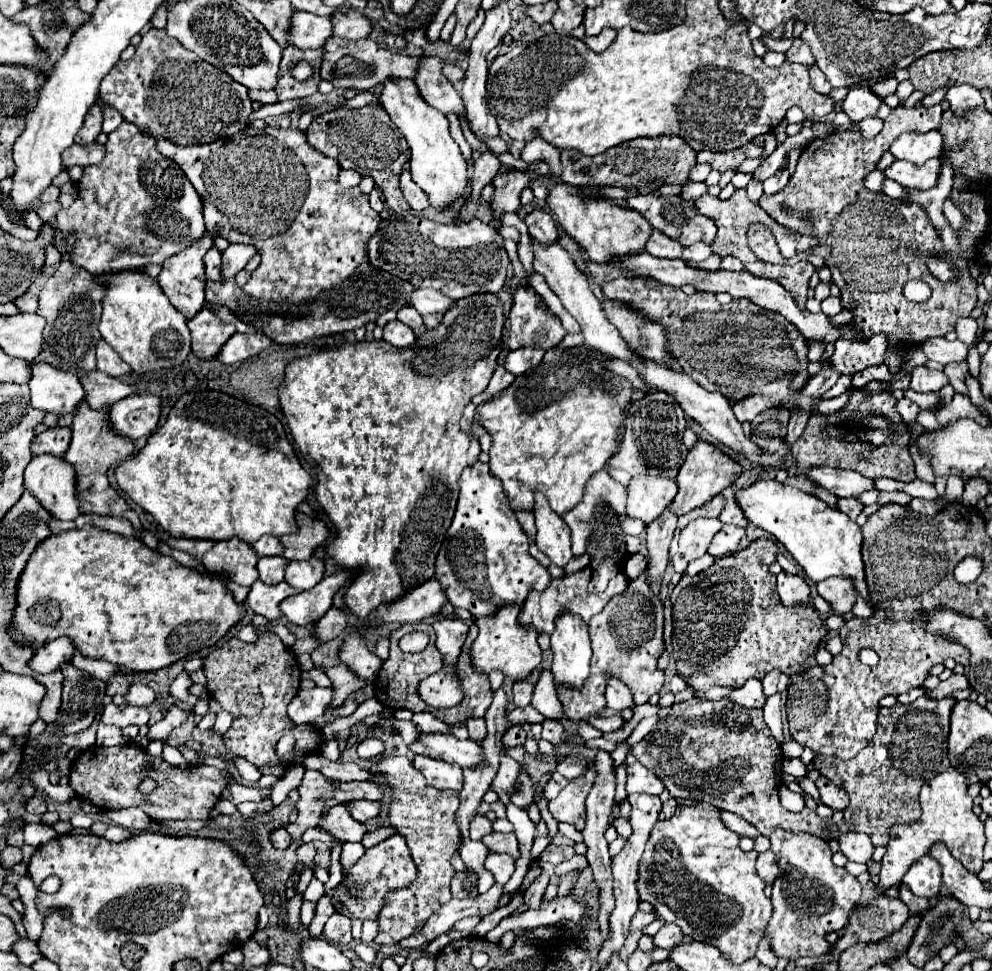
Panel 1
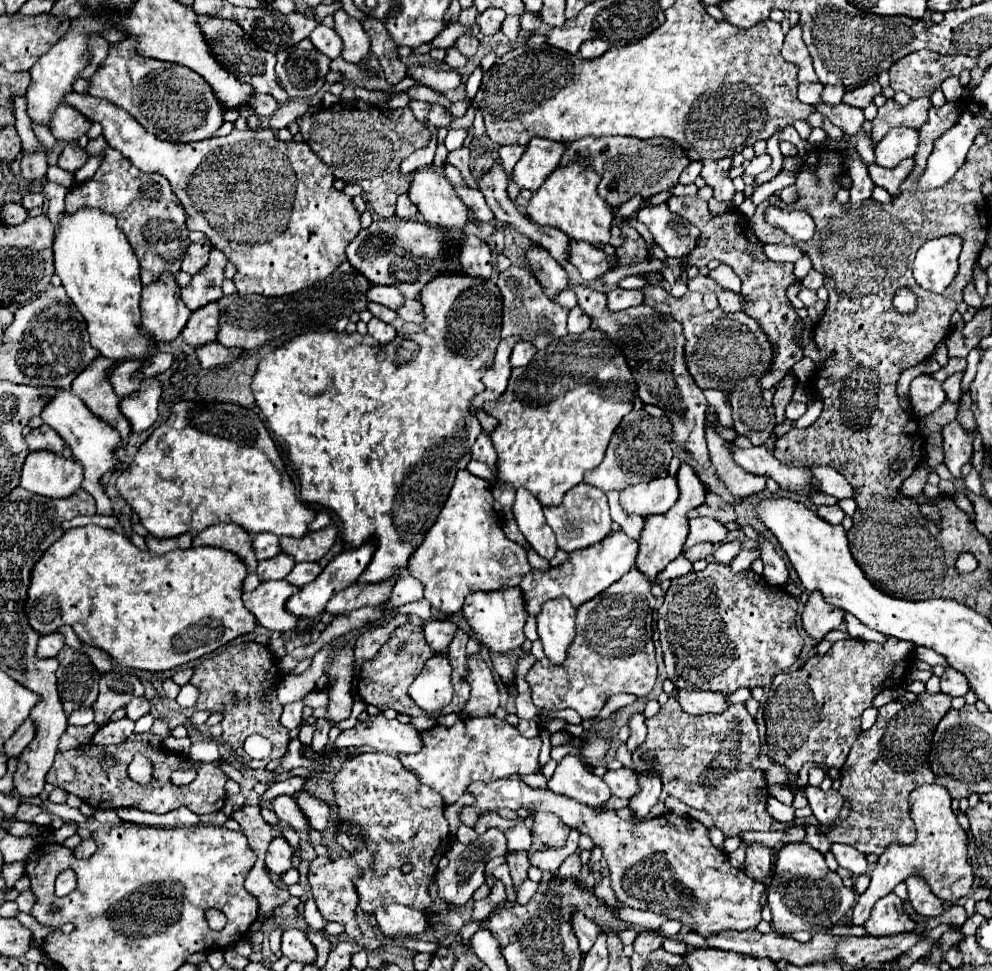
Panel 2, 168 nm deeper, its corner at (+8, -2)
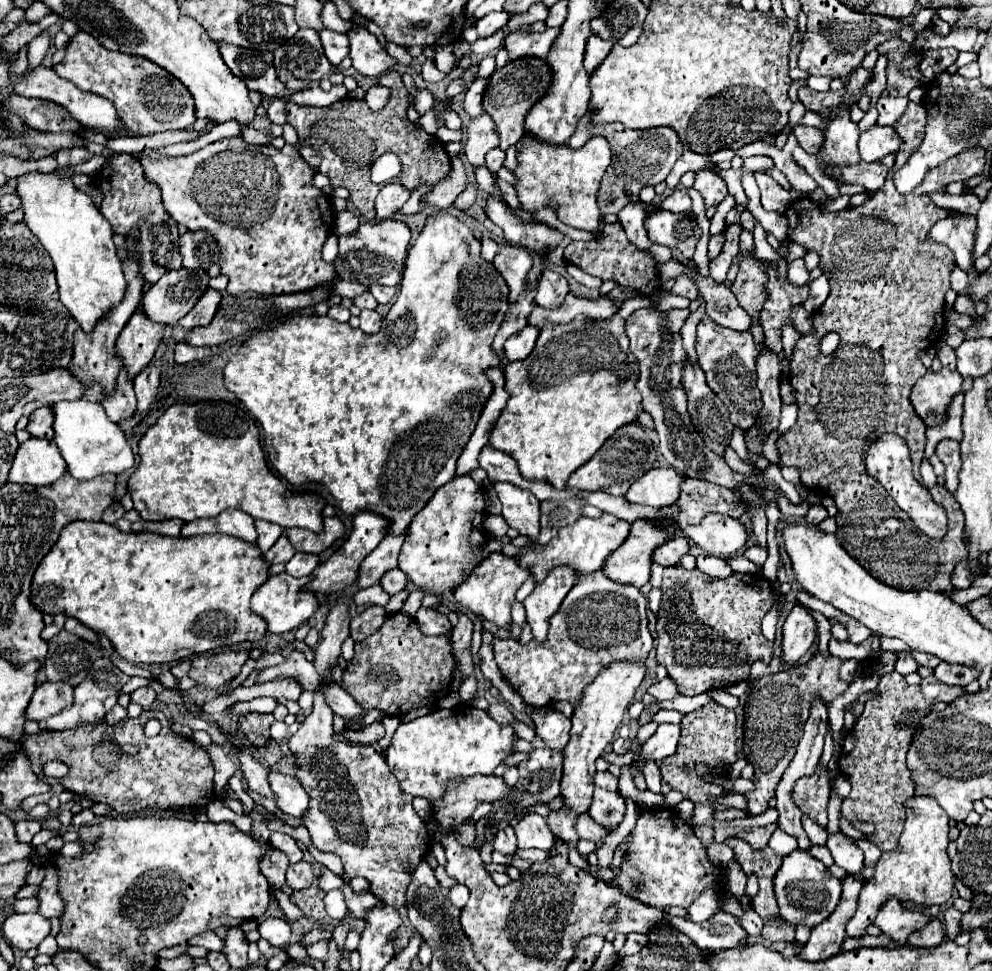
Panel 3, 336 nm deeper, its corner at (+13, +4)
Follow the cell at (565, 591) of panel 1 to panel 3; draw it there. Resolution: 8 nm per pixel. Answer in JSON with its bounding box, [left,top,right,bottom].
[520,514,630,582]

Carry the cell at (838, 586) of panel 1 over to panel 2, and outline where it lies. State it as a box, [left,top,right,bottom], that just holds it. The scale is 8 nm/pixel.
[801,592,845,644]

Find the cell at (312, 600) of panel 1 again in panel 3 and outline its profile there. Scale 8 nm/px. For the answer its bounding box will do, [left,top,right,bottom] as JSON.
[308,512,388,594]

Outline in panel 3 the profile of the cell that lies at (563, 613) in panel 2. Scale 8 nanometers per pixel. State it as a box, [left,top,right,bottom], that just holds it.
[522,566,578,640]

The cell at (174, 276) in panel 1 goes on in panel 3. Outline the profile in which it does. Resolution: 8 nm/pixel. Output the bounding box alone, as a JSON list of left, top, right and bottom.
[116,310,164,380]

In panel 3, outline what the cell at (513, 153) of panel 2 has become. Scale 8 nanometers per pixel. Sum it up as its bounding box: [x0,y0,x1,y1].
[486,148,504,174]

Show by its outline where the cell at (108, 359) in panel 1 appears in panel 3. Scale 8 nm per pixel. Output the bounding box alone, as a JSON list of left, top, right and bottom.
[102,370,136,422]

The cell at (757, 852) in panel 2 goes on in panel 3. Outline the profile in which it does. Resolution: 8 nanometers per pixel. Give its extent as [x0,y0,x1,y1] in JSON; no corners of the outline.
[740,824,778,848]

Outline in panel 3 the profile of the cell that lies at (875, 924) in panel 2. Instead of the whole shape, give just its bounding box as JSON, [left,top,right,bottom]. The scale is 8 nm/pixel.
[874,900,932,946]

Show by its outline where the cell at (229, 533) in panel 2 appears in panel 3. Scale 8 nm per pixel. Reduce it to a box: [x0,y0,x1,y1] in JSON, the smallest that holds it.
[182,510,256,542]

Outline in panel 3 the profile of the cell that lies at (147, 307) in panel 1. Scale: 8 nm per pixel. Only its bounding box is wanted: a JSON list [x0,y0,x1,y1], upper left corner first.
[16,172,126,332]

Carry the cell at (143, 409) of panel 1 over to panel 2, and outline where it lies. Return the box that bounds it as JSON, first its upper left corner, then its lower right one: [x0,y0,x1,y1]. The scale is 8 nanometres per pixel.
[121,378,161,432]

